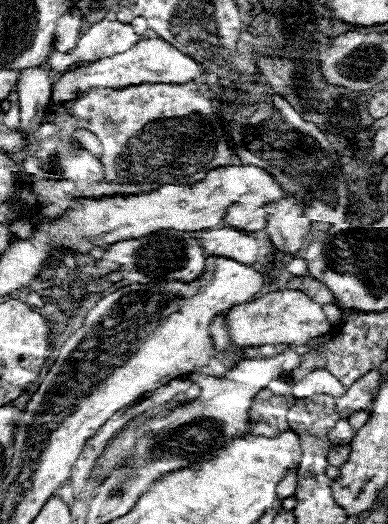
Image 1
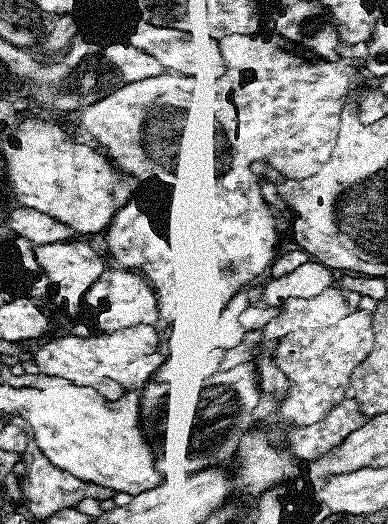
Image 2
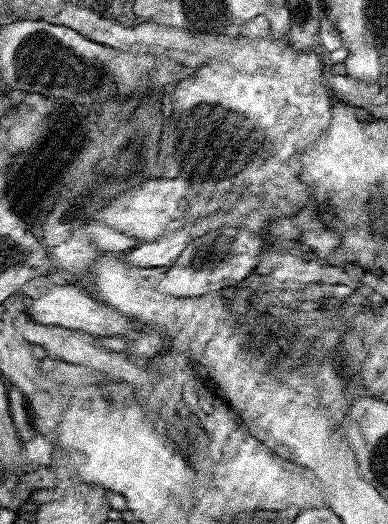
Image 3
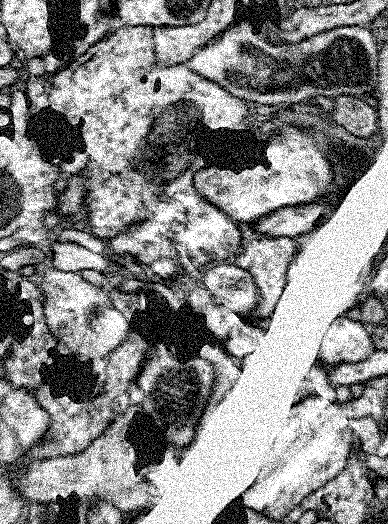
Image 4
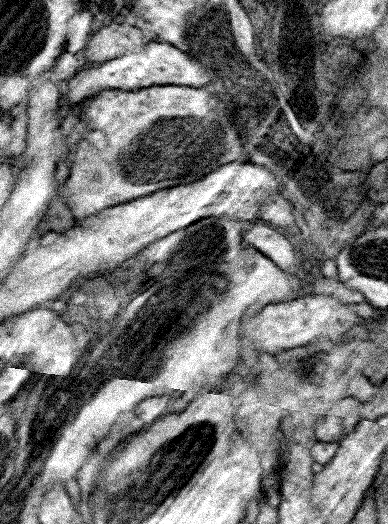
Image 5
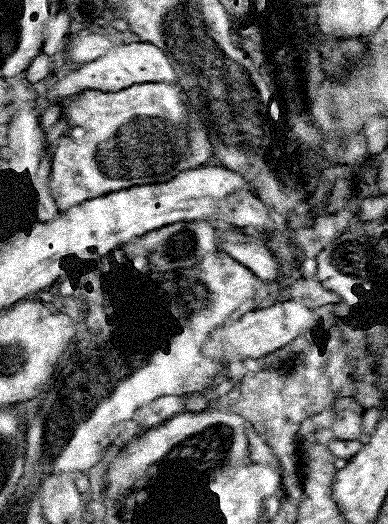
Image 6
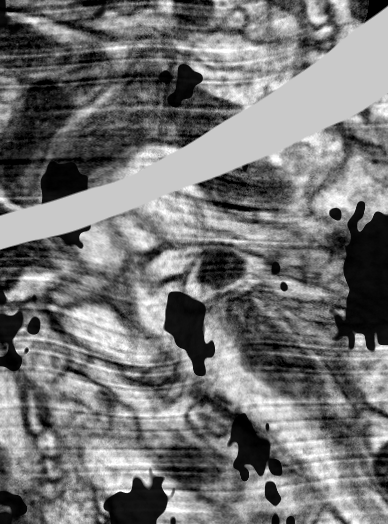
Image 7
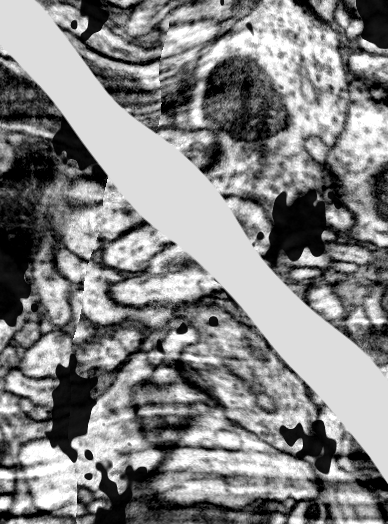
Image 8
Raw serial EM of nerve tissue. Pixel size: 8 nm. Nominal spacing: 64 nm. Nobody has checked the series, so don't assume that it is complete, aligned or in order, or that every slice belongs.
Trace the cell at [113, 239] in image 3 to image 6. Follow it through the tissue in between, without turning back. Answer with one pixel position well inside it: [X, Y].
[242, 209]

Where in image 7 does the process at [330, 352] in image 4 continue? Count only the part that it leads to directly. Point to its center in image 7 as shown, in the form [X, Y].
[103, 332]

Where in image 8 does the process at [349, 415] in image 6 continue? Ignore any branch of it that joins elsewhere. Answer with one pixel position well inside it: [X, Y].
[1, 481]

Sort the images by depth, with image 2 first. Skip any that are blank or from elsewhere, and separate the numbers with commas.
2, 4, 8, 3, 7, 1, 5, 6

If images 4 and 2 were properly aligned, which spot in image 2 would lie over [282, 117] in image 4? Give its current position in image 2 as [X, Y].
[57, 129]

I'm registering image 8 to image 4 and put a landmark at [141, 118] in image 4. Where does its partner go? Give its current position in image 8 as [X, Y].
[271, 71]

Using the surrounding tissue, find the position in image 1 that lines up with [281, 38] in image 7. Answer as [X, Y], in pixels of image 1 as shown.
[98, 55]

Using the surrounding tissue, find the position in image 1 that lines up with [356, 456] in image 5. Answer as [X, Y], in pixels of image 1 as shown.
[369, 456]

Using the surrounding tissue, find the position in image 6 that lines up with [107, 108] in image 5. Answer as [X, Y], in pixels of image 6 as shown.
[86, 107]

